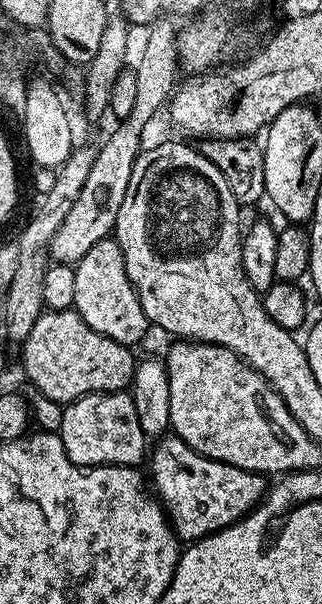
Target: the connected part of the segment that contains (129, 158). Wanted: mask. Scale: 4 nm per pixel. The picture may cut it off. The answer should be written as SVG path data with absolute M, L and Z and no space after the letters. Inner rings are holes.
M160 19L146 30L147 42L145 42L143 45L143 54L140 55L139 62L137 62L136 65L133 65L137 83L136 105L133 107L131 113L128 114L127 117L122 118L122 120L118 122L117 125L119 126L112 131L111 138L109 138L103 146L101 144L98 146L95 158L93 159L93 171L89 171L89 179L85 179L85 187L81 187L81 195L77 195L77 203L73 203L73 207L69 211L69 215L65 215L65 223L61 223L61 227L57 227L57 233L53 235L53 239L51 240L49 246L49 257L52 262L62 263L64 266L74 266L79 260L82 259L83 256L86 255L86 253L89 251L89 247L93 247L93 243L101 243L102 241L108 240L108 238L112 236L115 224L117 223L117 211L121 211L121 203L125 203L125 191L129 187L129 175L133 175L133 163L139 158L141 152L141 144L139 145L139 140L141 140L143 137L143 128L150 123L151 116L154 115L155 109L161 108L162 105L164 108L164 106L168 104L169 98L171 94L174 93L175 86L177 84L177 76L175 77L175 65L177 66L177 29L174 29L169 22L170 20Z

